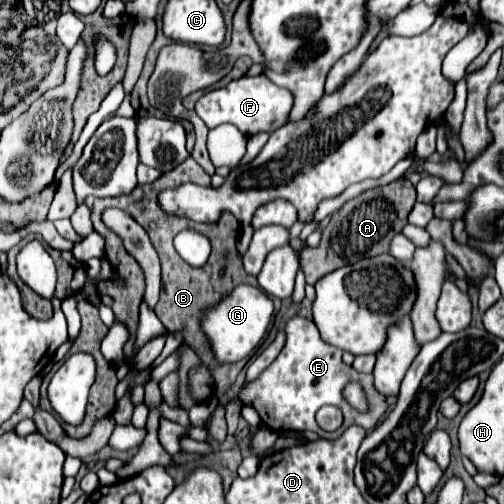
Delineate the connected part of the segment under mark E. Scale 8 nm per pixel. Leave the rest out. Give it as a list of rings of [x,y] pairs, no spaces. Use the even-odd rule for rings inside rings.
[[[299,315],[291,317],[285,325],[285,337],[287,339],[279,357],[253,383],[243,387],[239,393],[239,399],[245,405],[251,405],[257,409],[263,425],[267,425],[269,429],[277,433],[299,431],[299,433],[319,435],[323,439],[337,439],[351,425],[359,425],[371,431],[381,423],[387,411],[387,399],[373,387],[373,375],[359,373],[351,365],[345,365],[341,361],[343,351],[323,343],[311,319],[305,319]],[[353,379],[361,379],[363,389],[367,391],[367,399],[371,399],[371,411],[367,415],[359,415],[353,407],[349,407],[349,403],[345,403],[341,395],[347,381],[353,381]],[[323,405],[335,405],[343,411],[343,425],[333,433],[323,431],[315,421],[315,413]]]

